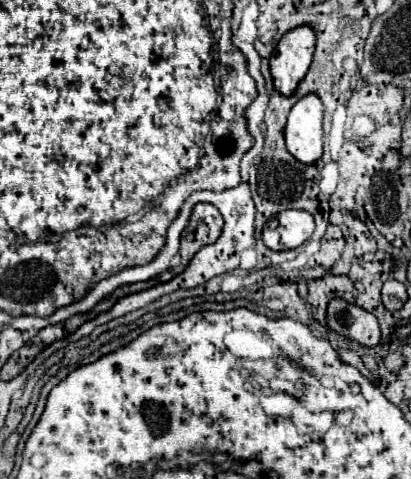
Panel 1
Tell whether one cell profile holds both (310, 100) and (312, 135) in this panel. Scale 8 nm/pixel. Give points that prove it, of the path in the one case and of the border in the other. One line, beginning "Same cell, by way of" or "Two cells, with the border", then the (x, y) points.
Same cell, by way of (310, 118)

